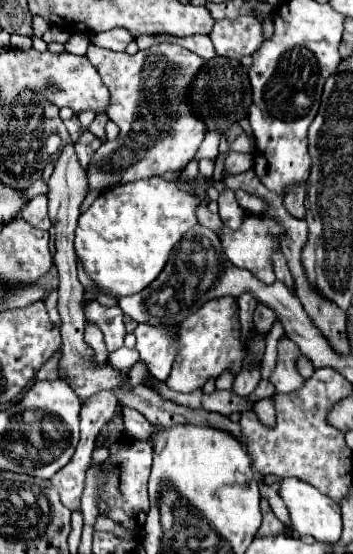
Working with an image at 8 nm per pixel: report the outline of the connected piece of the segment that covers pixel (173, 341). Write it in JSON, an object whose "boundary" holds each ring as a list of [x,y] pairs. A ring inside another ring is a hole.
{"boundary":[[[139,323],[135,329],[141,359],[147,363],[149,373],[161,381],[167,379],[177,353],[177,333],[171,327],[149,327]]]}

